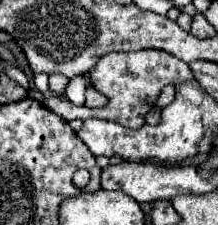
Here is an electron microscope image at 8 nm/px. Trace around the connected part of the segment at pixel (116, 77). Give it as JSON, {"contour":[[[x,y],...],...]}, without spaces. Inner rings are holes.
{"contour":[[[141,49],[141,51],[131,51],[131,53],[107,53],[97,61],[97,65],[89,71],[89,75],[91,75],[91,85],[101,95],[107,97],[107,103],[102,108],[71,105],[70,101],[61,101],[55,95],[49,95],[45,99],[45,107],[61,115],[65,121],[75,119],[85,121],[89,117],[97,117],[97,119],[109,119],[123,127],[135,129],[145,123],[145,115],[155,107],[155,101],[165,85],[169,83],[179,85],[179,83],[193,79],[193,71],[187,63],[159,49]]]}

